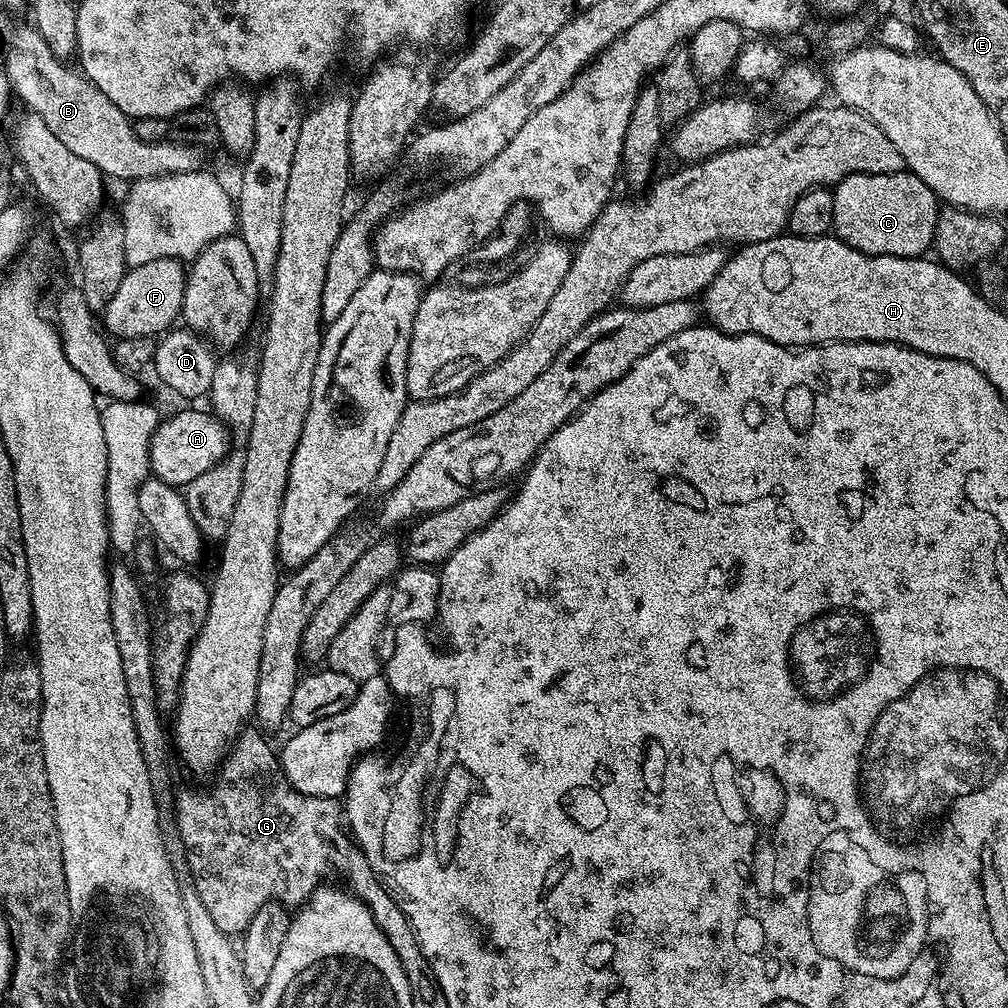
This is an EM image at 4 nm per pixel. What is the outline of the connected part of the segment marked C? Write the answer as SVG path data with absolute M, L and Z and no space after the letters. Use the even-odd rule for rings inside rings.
M907 170L894 174L849 174L845 180L835 185L832 192L834 198L834 222L832 232L846 246L871 256L911 256L923 257L924 252L933 247L936 238L936 223L942 211L938 197L922 178L918 178Z

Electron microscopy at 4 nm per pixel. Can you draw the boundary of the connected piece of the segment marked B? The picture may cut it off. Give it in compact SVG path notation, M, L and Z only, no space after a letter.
M31 23L20 24L8 36L4 44L4 60L2 67L6 70L8 84L11 85L15 99L24 103L23 107L29 112L38 114L46 127L65 144L68 149L86 158L86 162L94 162L98 170L103 172L105 177L117 176L123 182L141 180L151 176L165 176L166 174L182 174L183 172L194 172L201 167L199 147L190 144L178 144L171 139L159 140L158 142L142 142L138 134L134 134L132 120L98 86L94 86L75 67L69 66L65 61L60 60L54 54L50 54L50 46L42 39L42 34Z

